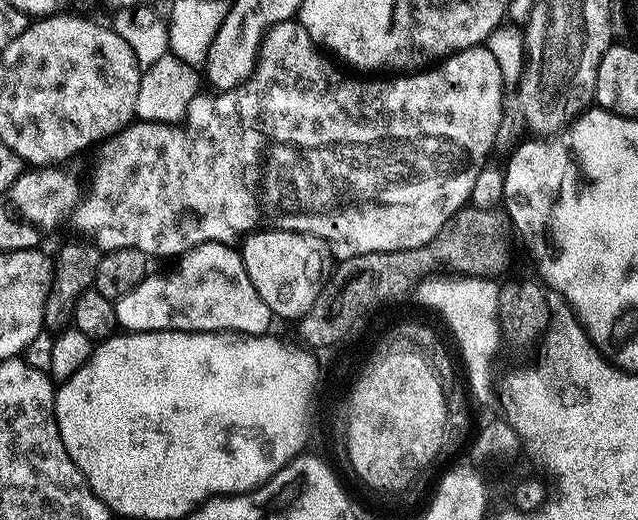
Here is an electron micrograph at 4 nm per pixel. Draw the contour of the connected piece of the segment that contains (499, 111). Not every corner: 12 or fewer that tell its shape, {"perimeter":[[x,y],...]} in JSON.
{"perimeter":[[298,21],[185,125],[98,147],[73,222],[174,259],[421,248],[503,122],[486,45],[335,82]]}

